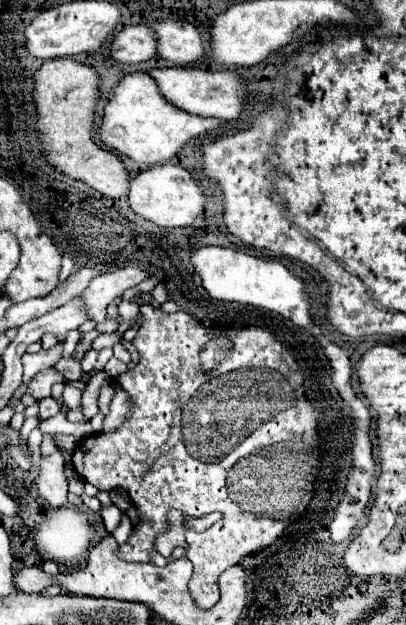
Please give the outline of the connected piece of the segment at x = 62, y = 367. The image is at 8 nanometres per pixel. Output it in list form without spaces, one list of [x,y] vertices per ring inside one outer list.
[[[84,356],[78,361],[74,361],[71,357],[61,358],[55,364],[55,369],[60,372],[67,380],[77,381],[82,374],[81,361],[83,358]]]

